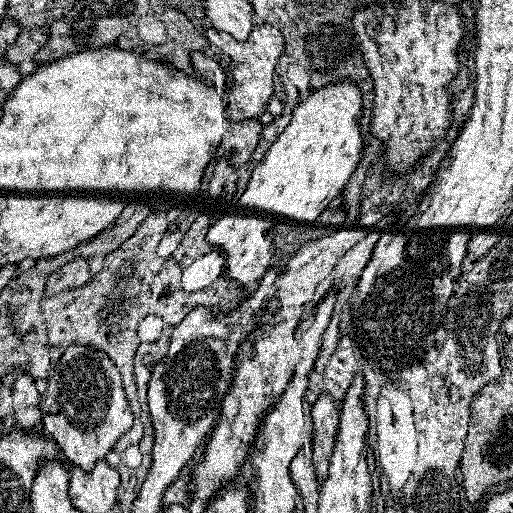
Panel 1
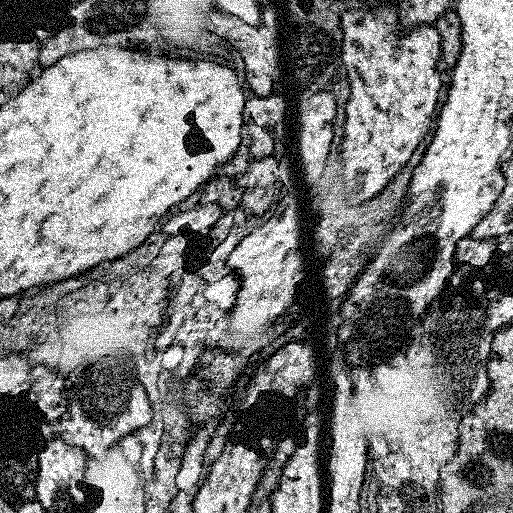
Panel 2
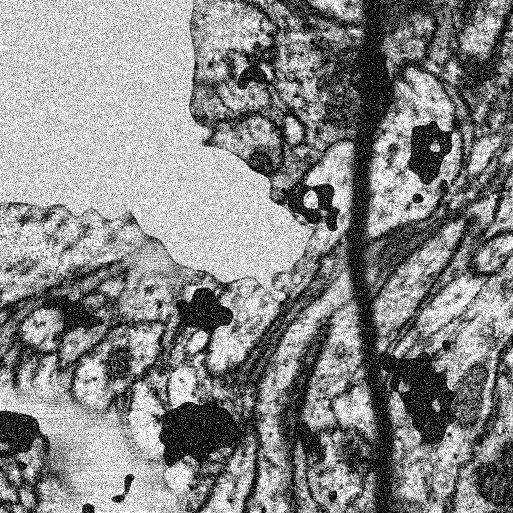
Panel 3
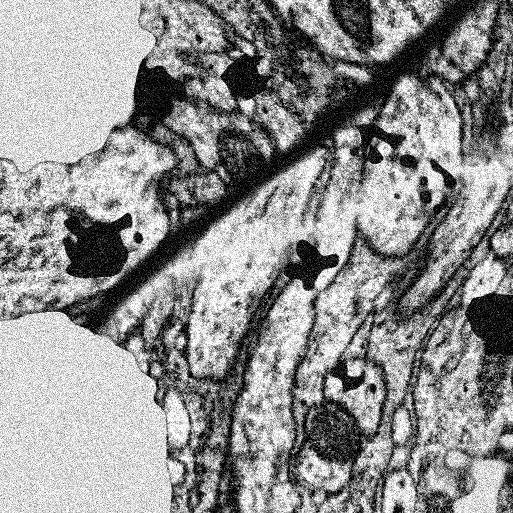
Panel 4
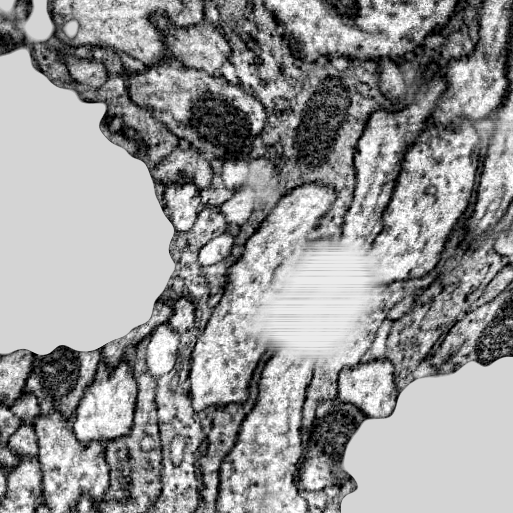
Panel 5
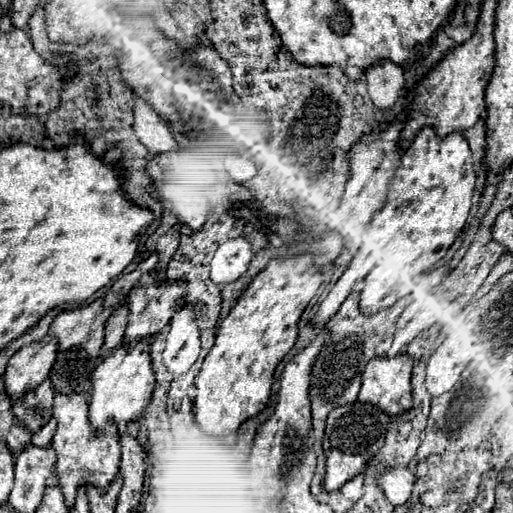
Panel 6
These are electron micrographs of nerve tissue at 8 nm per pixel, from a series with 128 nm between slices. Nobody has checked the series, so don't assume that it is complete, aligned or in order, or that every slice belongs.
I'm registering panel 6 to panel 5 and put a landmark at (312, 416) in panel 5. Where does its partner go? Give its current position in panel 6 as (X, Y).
(319, 423)

